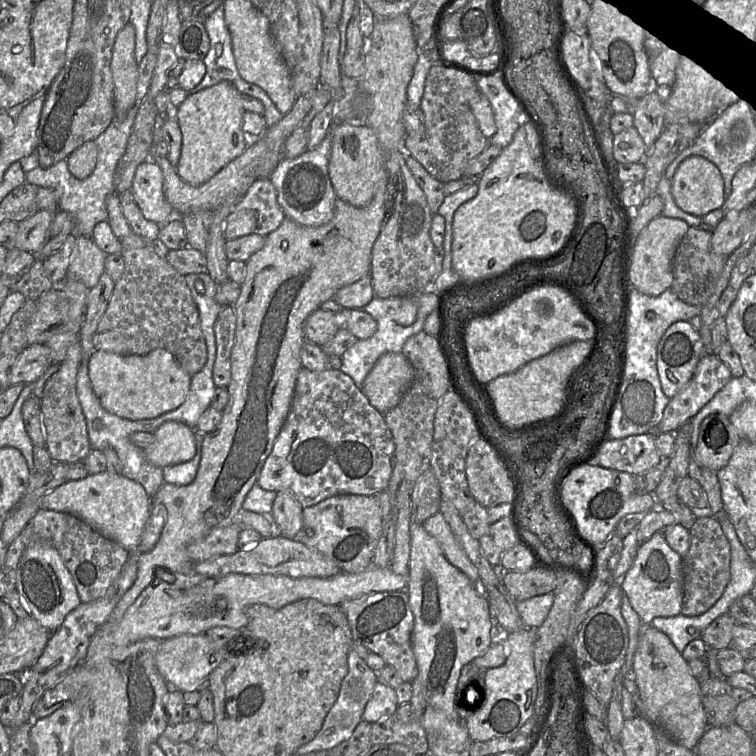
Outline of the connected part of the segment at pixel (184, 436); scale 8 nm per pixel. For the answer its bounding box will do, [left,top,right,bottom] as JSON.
[143,421,195,469]

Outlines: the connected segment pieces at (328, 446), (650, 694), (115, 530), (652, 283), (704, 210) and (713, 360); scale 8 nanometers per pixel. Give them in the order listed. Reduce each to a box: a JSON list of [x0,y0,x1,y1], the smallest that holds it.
[[257,370,395,508],[632,624,708,750],[40,471,150,552],[629,215,690,296],[671,156,727,217],[648,352,732,436]]

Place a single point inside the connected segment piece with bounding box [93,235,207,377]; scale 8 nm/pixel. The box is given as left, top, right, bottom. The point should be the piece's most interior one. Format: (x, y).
(151, 307)

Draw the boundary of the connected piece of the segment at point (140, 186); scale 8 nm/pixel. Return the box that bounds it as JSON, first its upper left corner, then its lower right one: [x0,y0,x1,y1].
[131,159,176,226]

